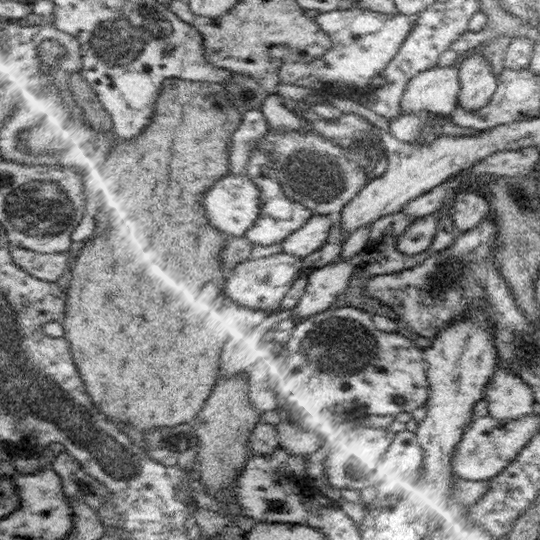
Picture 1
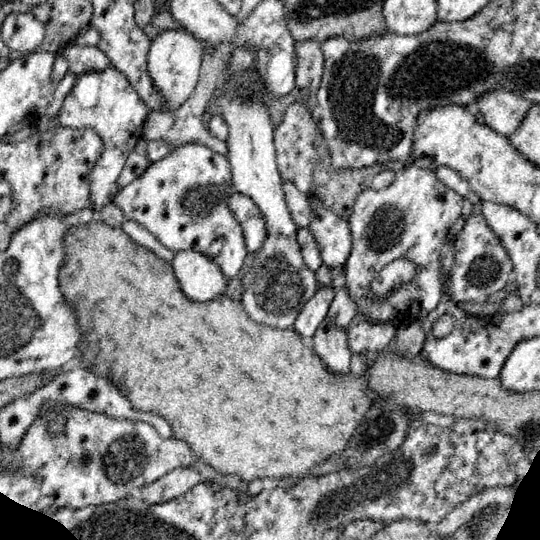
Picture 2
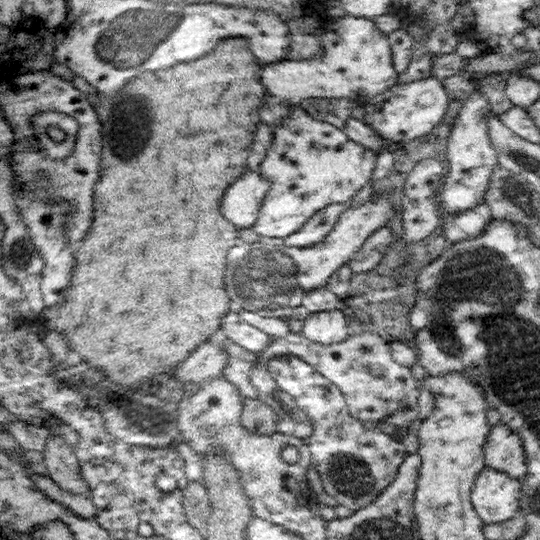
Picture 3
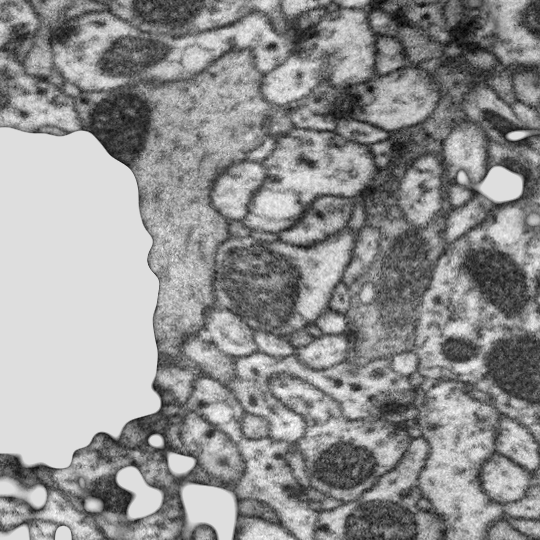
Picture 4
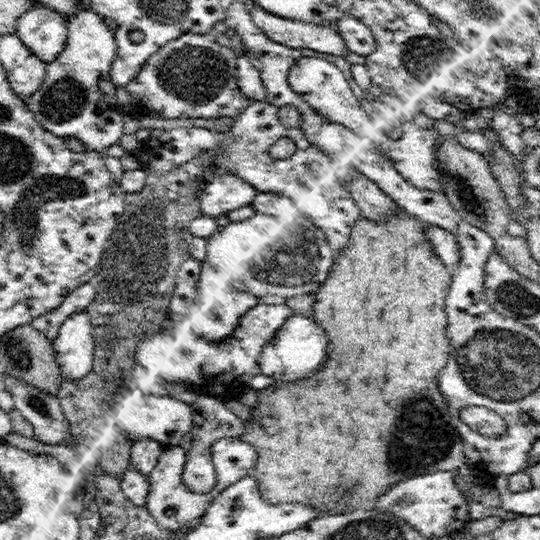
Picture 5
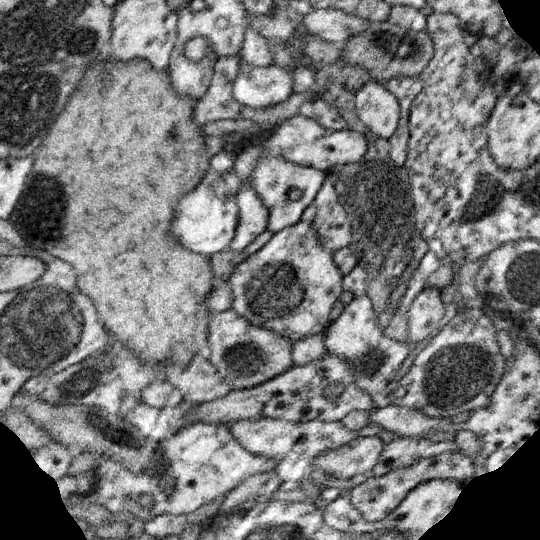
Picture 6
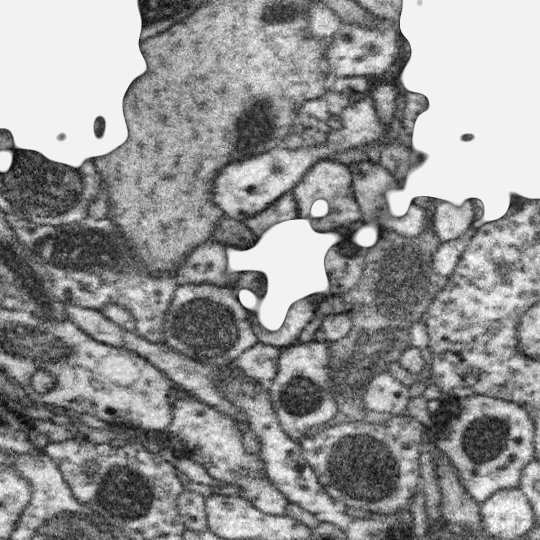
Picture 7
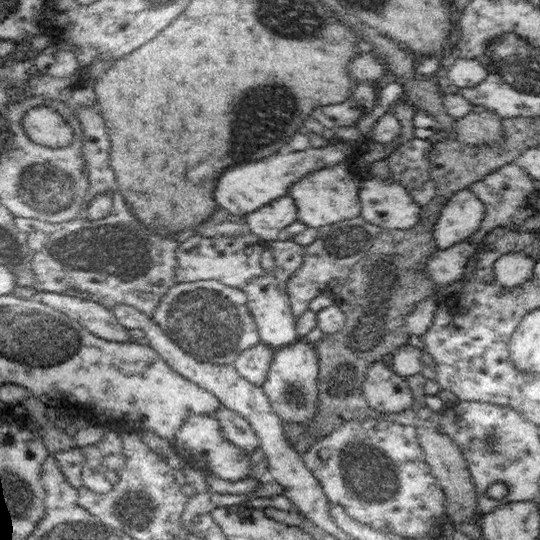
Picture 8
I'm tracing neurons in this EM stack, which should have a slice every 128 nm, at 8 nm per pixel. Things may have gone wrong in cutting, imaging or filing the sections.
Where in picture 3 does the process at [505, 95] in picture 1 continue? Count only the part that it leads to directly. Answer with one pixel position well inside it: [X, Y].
[518, 120]

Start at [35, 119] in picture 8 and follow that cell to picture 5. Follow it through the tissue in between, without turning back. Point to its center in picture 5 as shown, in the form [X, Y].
[487, 423]

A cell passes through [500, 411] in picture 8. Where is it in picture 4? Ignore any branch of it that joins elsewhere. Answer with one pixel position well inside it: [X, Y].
[462, 429]

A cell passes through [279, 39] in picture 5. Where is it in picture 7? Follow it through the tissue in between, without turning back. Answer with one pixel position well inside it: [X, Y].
[230, 518]

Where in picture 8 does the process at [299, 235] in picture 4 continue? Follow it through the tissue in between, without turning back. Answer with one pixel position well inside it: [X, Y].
[326, 197]

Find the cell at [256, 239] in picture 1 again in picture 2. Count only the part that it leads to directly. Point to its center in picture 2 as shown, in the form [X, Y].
[155, 200]

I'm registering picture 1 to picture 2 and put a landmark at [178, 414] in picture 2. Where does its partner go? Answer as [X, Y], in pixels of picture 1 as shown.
[106, 241]

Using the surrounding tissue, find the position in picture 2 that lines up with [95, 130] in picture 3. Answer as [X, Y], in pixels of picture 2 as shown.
[73, 385]

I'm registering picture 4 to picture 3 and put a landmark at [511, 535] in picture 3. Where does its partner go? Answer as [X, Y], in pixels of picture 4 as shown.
[518, 507]

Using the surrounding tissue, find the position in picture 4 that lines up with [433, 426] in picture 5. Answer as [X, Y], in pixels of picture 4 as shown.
[102, 128]

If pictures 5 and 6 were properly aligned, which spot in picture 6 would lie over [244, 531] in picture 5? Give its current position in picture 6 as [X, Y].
[126, 39]

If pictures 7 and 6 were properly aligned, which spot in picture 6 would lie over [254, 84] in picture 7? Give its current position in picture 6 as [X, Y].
[149, 126]

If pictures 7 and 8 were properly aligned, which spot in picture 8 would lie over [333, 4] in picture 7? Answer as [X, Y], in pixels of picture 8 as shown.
[336, 16]

